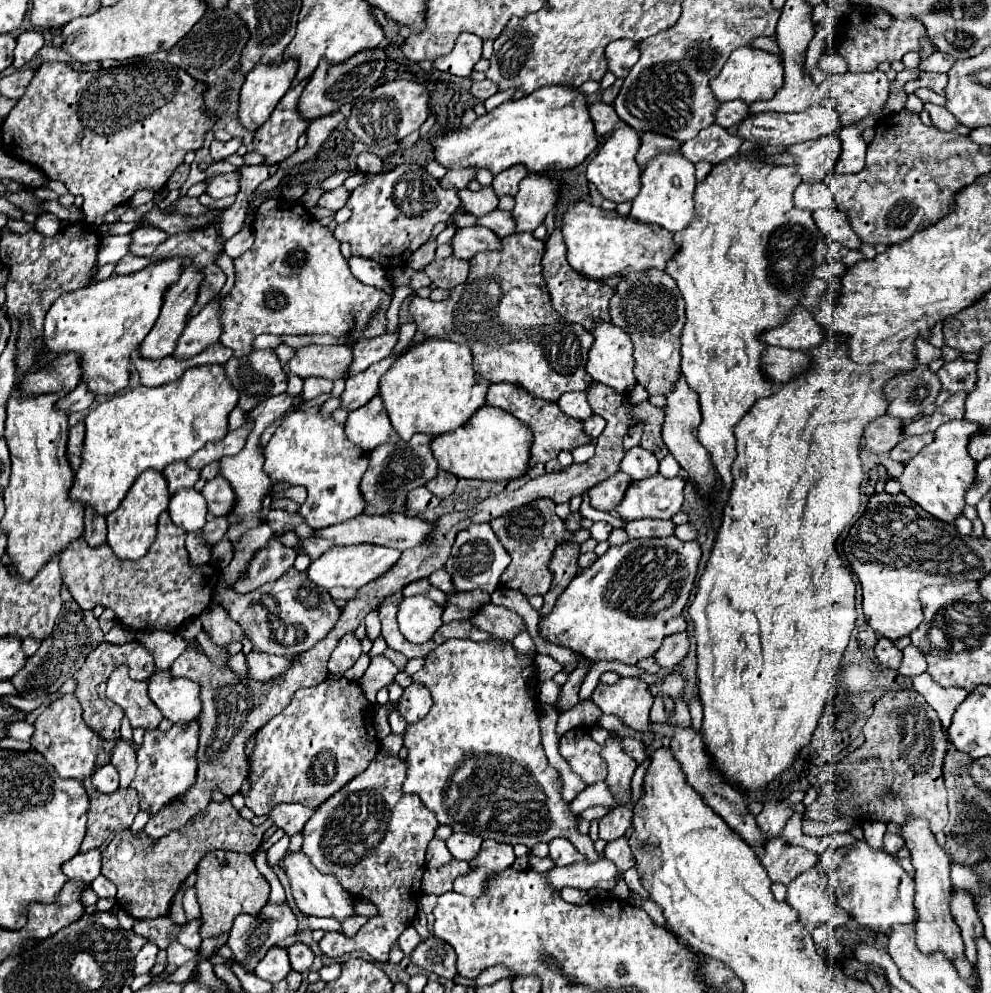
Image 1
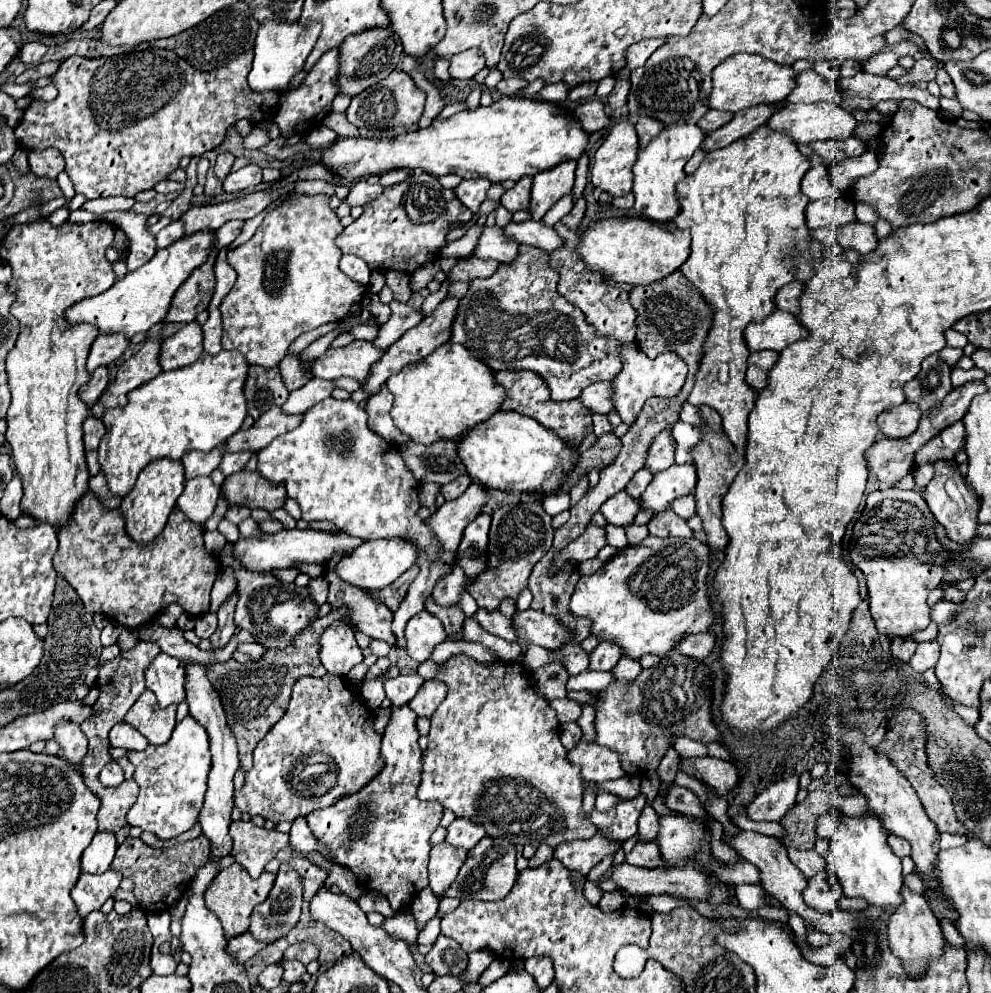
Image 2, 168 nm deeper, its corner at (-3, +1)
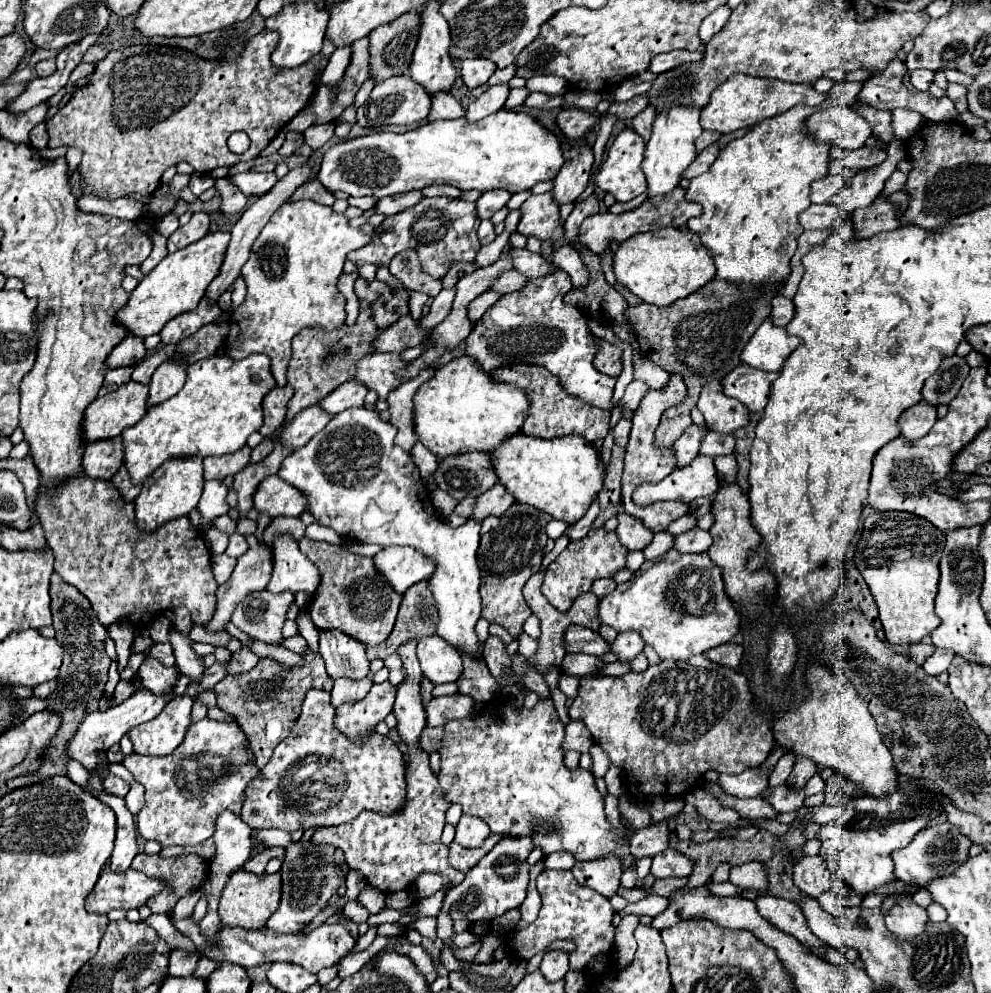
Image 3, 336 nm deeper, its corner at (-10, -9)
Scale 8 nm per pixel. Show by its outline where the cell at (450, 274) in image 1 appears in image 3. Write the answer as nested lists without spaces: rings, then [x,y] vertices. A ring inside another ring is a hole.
[[[508,270],[498,278],[498,282],[494,284],[492,290],[500,292],[500,294],[510,294],[510,292],[518,292],[520,288],[524,288],[524,284],[528,284],[526,276],[522,276],[516,270]]]

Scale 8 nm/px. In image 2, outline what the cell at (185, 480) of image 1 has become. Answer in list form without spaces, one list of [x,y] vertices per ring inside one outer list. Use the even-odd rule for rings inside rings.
[[[221,446],[213,448],[211,452],[191,450],[181,458],[187,480],[197,476],[209,476],[219,466],[219,462],[221,462]]]

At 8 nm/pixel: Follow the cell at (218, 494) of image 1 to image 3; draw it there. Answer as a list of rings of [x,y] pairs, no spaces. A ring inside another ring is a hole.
[[[268,476],[254,494],[254,508],[258,512],[270,516],[300,516],[306,510],[304,496],[292,488],[292,484],[284,484],[280,476]]]

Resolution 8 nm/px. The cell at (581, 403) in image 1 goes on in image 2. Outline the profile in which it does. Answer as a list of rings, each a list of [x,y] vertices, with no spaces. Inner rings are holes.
[[[595,382],[591,386],[587,386],[579,400],[583,402],[585,408],[589,408],[593,414],[609,414],[613,410],[613,402],[611,402],[611,386],[609,382]]]

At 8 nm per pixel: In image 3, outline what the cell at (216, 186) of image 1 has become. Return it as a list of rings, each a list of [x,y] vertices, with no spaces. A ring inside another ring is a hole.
[[[244,172],[232,176],[232,182],[246,196],[262,196],[278,182],[278,178],[274,172]]]

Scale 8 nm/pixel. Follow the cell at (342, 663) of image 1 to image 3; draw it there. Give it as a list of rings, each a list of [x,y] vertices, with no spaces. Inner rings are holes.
[[[320,630],[320,656],[332,680],[350,678],[360,680],[370,672],[366,646],[340,630]]]

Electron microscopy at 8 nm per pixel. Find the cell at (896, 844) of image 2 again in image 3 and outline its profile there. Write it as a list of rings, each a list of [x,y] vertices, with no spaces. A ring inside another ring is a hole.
[[[940,822],[940,824],[928,826],[916,834],[916,838],[912,840],[910,846],[892,852],[894,876],[906,884],[918,884],[924,888],[928,884],[928,880],[932,880],[936,876],[948,876],[960,864],[964,864],[964,860],[970,858],[968,856],[970,846],[972,846],[972,840],[968,840],[968,836],[958,832],[958,828],[952,828],[952,824]]]

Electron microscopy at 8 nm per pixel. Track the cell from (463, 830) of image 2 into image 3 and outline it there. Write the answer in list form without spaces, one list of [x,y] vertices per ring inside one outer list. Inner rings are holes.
[[[464,814],[456,826],[454,842],[458,842],[464,848],[478,848],[486,840],[486,836],[490,836],[488,824],[484,824],[480,818]]]

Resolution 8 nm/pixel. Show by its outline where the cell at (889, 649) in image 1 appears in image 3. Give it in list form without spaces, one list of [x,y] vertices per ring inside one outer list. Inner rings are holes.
[[[926,642],[910,644],[910,658],[912,658],[918,666],[922,666],[924,660],[934,654],[934,650],[936,650],[936,646],[934,646],[934,644],[926,644]]]

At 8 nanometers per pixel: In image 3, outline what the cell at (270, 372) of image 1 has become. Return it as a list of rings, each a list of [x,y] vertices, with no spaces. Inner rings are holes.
[[[292,386],[274,388],[264,398],[264,426],[260,428],[262,436],[272,436],[274,430],[282,424],[290,398],[292,398]]]

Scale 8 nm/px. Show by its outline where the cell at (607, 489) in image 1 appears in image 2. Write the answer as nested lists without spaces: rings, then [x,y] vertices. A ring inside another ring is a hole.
[[[623,490],[617,492],[613,498],[605,500],[601,506],[601,514],[605,516],[605,520],[609,524],[615,524],[615,526],[631,524],[637,512],[639,512],[637,500],[629,498],[629,494],[625,494]]]

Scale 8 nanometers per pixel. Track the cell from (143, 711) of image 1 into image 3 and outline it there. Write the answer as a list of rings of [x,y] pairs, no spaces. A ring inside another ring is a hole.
[[[176,696],[154,720],[132,728],[128,734],[134,742],[134,752],[150,756],[166,756],[174,752],[192,724],[192,702],[190,696]]]

